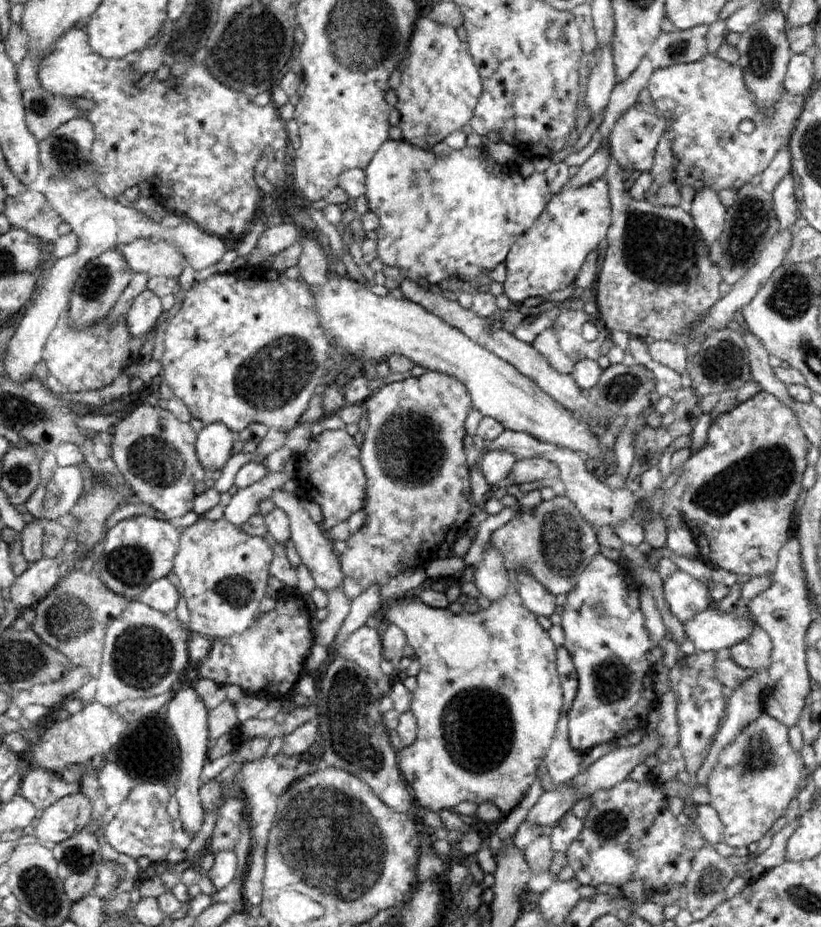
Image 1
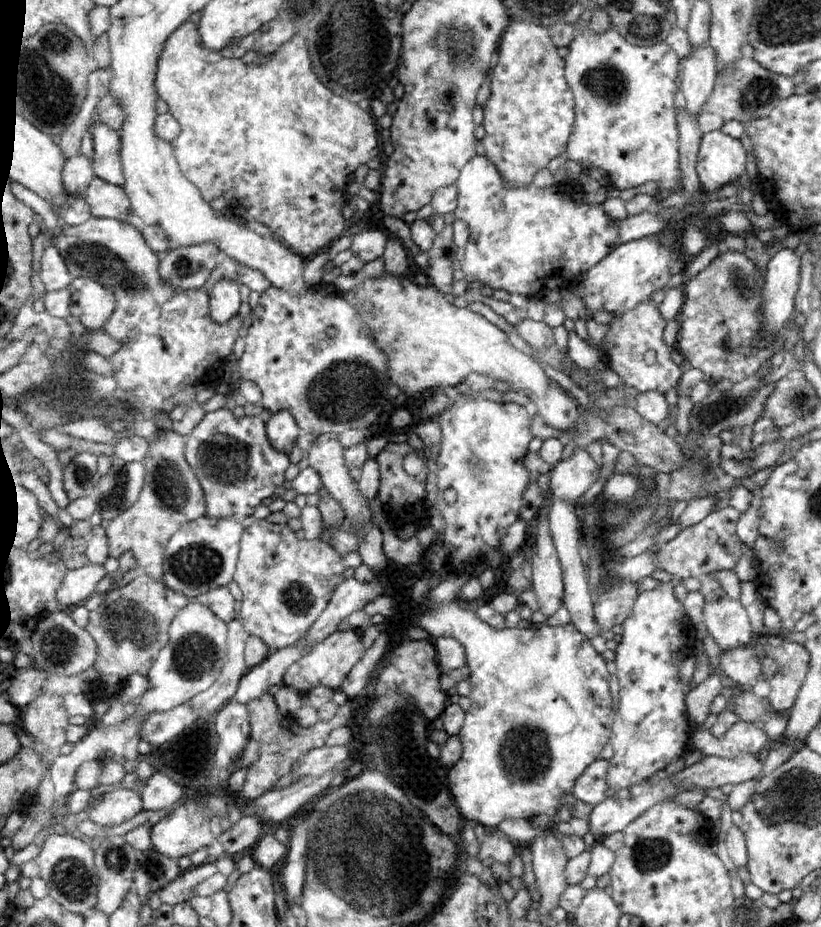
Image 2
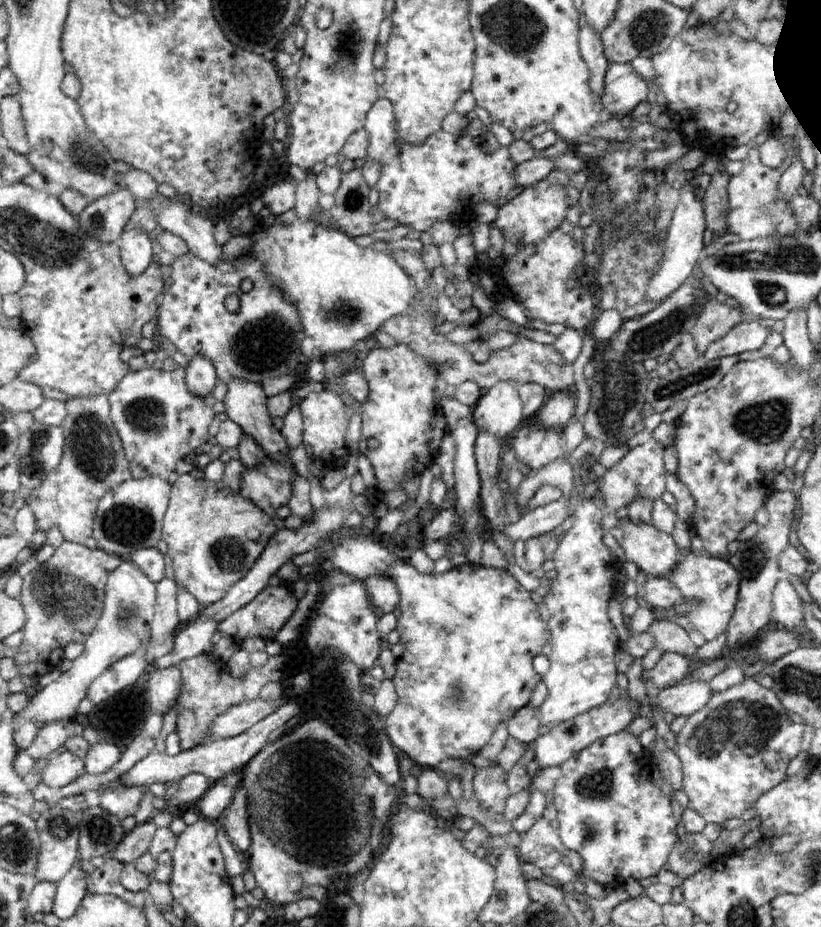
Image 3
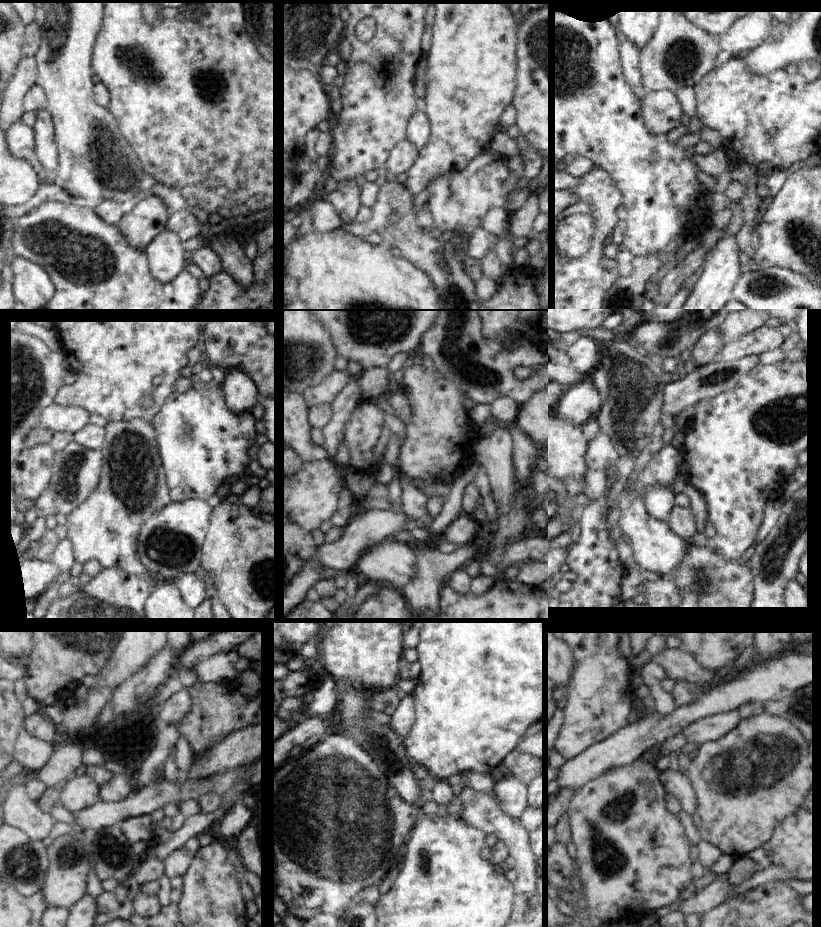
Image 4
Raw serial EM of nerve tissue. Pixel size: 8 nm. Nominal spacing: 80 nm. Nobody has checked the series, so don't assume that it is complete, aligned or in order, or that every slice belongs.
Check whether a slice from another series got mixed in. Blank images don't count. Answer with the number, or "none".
none

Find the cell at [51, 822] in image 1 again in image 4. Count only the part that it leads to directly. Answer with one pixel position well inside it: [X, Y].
[78, 793]

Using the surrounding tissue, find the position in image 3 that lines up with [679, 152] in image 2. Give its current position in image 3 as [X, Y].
[585, 88]

